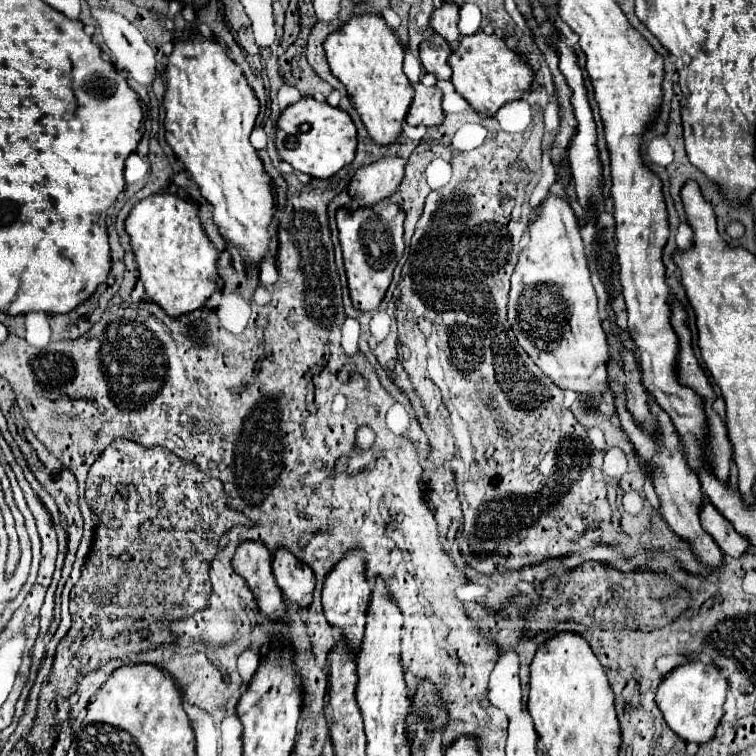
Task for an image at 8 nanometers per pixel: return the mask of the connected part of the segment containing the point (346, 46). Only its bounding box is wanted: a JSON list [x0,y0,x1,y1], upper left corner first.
[325,14,413,146]

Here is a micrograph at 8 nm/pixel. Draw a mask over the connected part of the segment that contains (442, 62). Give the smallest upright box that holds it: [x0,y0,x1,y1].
[421,34,451,80]

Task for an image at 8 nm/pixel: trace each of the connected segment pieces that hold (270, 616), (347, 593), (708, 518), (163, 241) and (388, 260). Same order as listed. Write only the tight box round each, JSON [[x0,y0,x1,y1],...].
[[233,542,287,622],[323,550,371,656],[701,504,749,558],[125,192,219,318],[337,200,403,310]]

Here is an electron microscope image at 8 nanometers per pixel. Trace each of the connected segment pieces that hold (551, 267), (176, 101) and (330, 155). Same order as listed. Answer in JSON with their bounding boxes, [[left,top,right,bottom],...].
[[507,196,611,412],[165,38,275,268],[275,98,357,180]]

